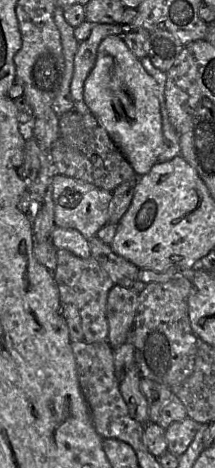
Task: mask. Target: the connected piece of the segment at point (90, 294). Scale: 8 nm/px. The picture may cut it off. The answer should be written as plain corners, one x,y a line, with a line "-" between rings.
57,249
57,265
52,273
59,290
60,302
75,305
79,309
84,341
87,343
108,341
107,299
115,285
109,274
94,257
80,258
65,249

